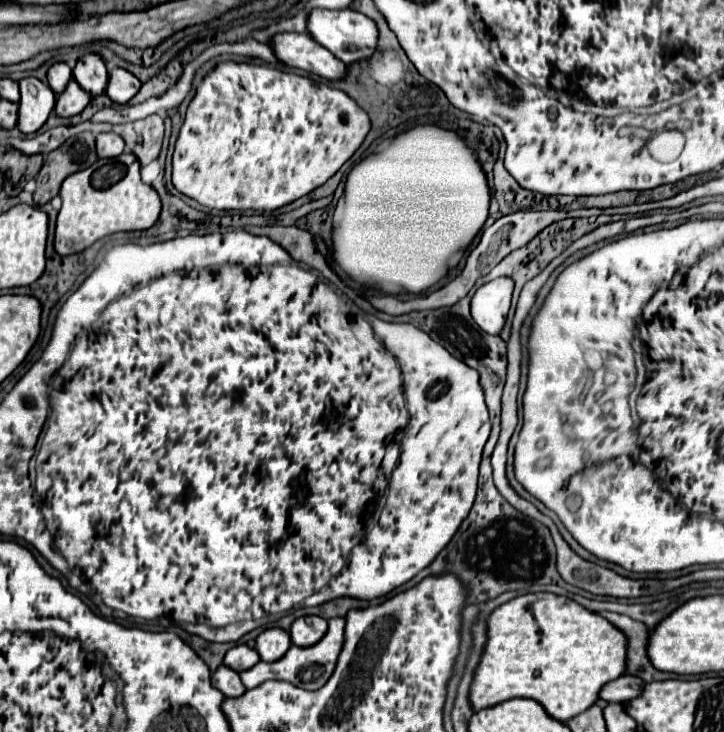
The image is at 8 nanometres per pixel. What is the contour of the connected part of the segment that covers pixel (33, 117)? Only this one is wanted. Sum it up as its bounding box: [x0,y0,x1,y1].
[18,78,56,134]

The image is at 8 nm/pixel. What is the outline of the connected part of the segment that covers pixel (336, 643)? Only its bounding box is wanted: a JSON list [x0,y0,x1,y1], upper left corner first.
[240,618,346,690]

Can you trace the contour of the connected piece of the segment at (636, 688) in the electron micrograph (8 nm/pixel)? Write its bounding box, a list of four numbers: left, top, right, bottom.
[600,674,644,702]

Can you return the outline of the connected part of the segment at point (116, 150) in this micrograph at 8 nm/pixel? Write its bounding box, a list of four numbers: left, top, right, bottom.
[96,132,124,158]

